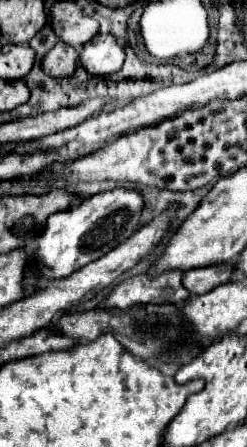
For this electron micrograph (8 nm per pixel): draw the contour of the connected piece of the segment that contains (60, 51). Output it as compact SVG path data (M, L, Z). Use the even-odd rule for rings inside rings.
M57 43L43 57L43 71L49 77L71 77L79 67L79 51L67 43Z

